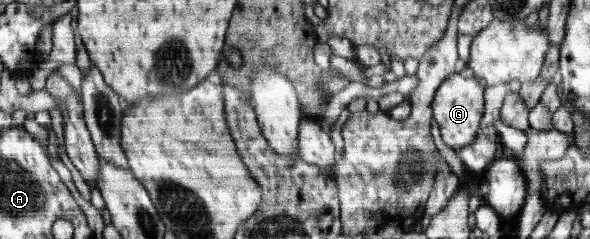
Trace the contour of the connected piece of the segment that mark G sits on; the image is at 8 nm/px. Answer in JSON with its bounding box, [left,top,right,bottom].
[434,72,483,151]

